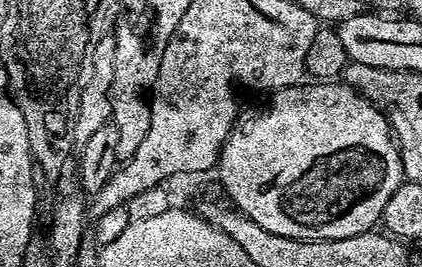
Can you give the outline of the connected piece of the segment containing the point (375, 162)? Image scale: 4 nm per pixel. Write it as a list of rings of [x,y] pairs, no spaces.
[[[301,83],[290,89],[281,89],[275,94],[272,106],[261,117],[253,119],[249,125],[237,124],[224,141],[224,148],[220,151],[218,170],[220,181],[228,192],[233,206],[244,216],[249,217],[258,227],[266,227],[266,231],[274,231],[274,235],[286,235],[290,239],[299,241],[325,241],[326,239],[350,239],[350,235],[362,235],[375,230],[378,222],[384,216],[386,203],[398,191],[398,187],[405,180],[403,163],[400,160],[400,150],[394,140],[394,134],[386,120],[385,114],[367,98],[360,95],[345,83]]]

